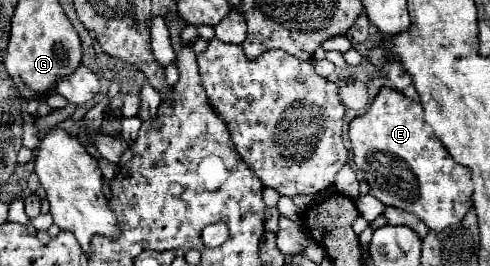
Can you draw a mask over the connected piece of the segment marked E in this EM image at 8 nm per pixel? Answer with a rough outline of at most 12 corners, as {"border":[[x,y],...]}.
{"border":[[382,88],[350,122],[370,194],[432,232],[474,206],[420,102]]}

